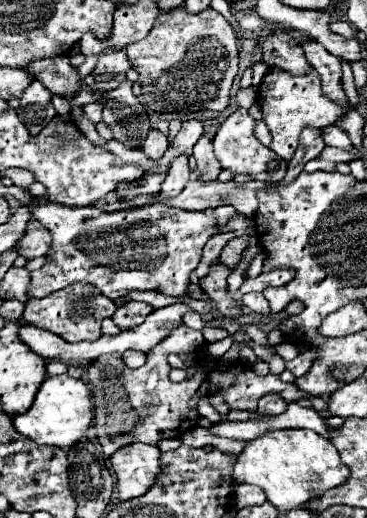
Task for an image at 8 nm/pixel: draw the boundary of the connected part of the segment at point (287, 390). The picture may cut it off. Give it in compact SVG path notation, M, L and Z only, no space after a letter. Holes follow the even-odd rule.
M185 324L175 328L159 346L155 346L147 354L145 366L131 370L123 364L121 356L109 354L97 358L89 366L89 386L93 390L93 402L95 402L95 430L97 438L103 446L105 458L113 456L119 448L133 444L133 442L145 442L145 444L157 444L163 438L181 438L187 430L197 426L199 414L197 414L197 402L203 396L221 394L231 410L249 410L253 412L257 408L259 398L265 394L279 394L285 402L297 402L303 398L311 398L313 394L305 394L295 384L285 384L275 374L257 376L249 366L237 362L235 366L223 364L217 360L217 366L213 362L203 362L197 358L197 352L203 344L203 336L199 330L191 330ZM169 354L187 354L189 356L189 378L181 384L175 384L169 380Z

